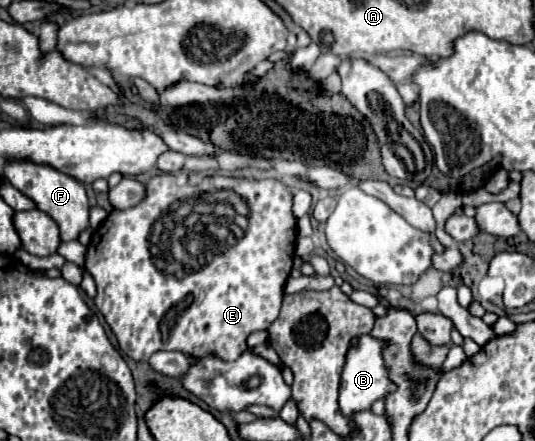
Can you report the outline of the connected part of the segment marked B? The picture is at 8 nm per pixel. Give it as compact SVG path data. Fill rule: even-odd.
M361 335L359 345L348 348L345 369L341 375L341 413L345 417L353 417L359 411L371 409L375 399L383 399L387 393L391 393L391 389L395 389L387 377L387 369L381 359L381 347L381 341Z

